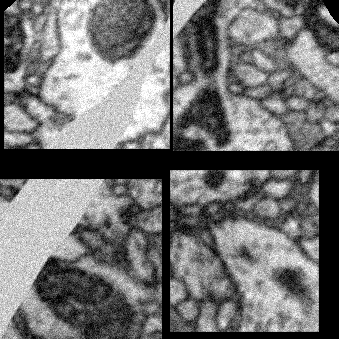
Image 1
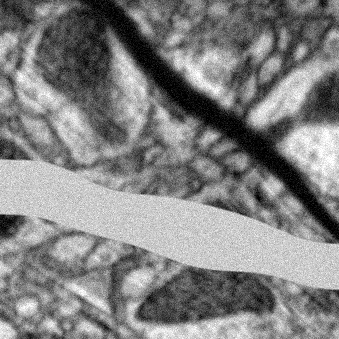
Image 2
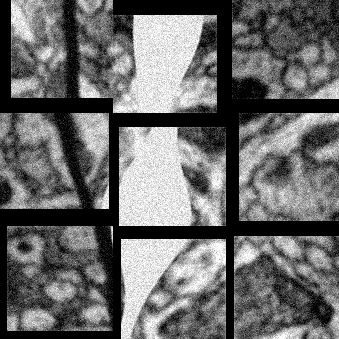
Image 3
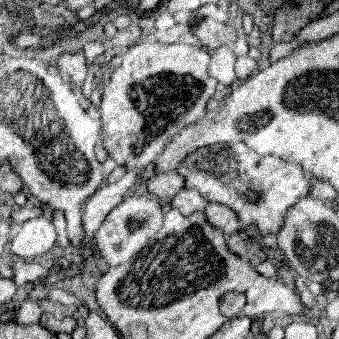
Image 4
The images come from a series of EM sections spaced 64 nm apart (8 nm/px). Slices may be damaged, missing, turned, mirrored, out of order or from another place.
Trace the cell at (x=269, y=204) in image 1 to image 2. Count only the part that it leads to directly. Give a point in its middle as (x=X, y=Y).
(x=271, y=69)

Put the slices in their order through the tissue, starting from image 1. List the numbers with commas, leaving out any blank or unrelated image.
1, 2, 3, 4

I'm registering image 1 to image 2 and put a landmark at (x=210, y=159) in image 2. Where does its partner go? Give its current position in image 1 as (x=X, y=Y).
(x=144, y=243)

